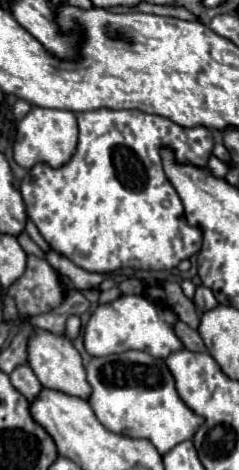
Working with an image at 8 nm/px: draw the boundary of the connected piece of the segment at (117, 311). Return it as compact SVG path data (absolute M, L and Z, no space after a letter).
M120 295L116 301L98 305L84 325L84 349L92 357L114 355L128 349L140 349L156 359L164 359L174 351L182 349L180 339L174 333L176 313L166 305L154 305L142 295Z

